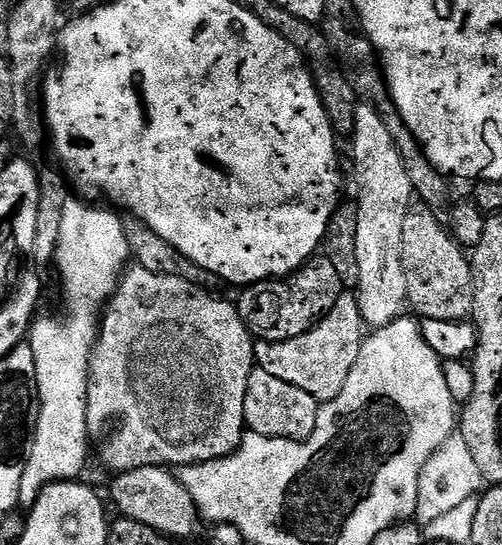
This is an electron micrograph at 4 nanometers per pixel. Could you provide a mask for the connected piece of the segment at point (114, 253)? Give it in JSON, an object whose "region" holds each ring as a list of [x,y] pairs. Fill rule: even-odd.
{"region":[[[82,198],[67,200],[64,206],[64,219],[60,221],[60,242],[54,255],[54,264],[56,269],[58,268],[59,278],[62,279],[62,300],[66,303],[66,313],[62,317],[39,315],[31,323],[28,333],[32,358],[36,358],[38,421],[28,454],[28,462],[24,466],[24,475],[20,478],[18,503],[26,510],[34,507],[40,494],[48,485],[61,480],[78,480],[81,472],[86,468],[86,455],[90,452],[89,442],[91,443],[88,439],[90,427],[86,421],[90,351],[94,349],[94,343],[98,340],[100,313],[114,297],[118,281],[122,279],[132,260],[128,238],[124,238],[123,217],[109,207],[93,208],[90,204],[93,203]]]}

